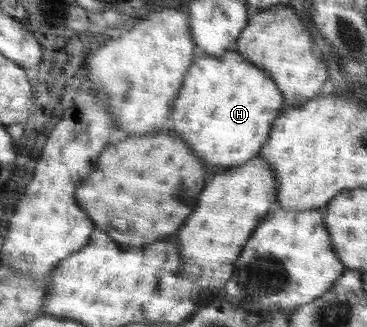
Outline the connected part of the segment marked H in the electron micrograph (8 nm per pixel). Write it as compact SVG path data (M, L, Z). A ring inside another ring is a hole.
M228 50L222 56L210 56L210 55L197 55L193 61L194 68L190 68L190 76L186 76L186 88L182 88L182 92L173 102L172 114L169 116L168 123L163 131L175 132L185 144L193 150L195 156L206 163L207 170L214 170L214 172L222 172L223 168L230 169L231 167L242 166L244 163L248 163L250 159L260 154L261 148L266 144L269 139L269 132L272 131L272 126L277 120L277 116L284 110L284 96L282 96L281 89L277 87L277 84L265 73L261 71L255 64L252 64L245 56L238 54L235 50Z

